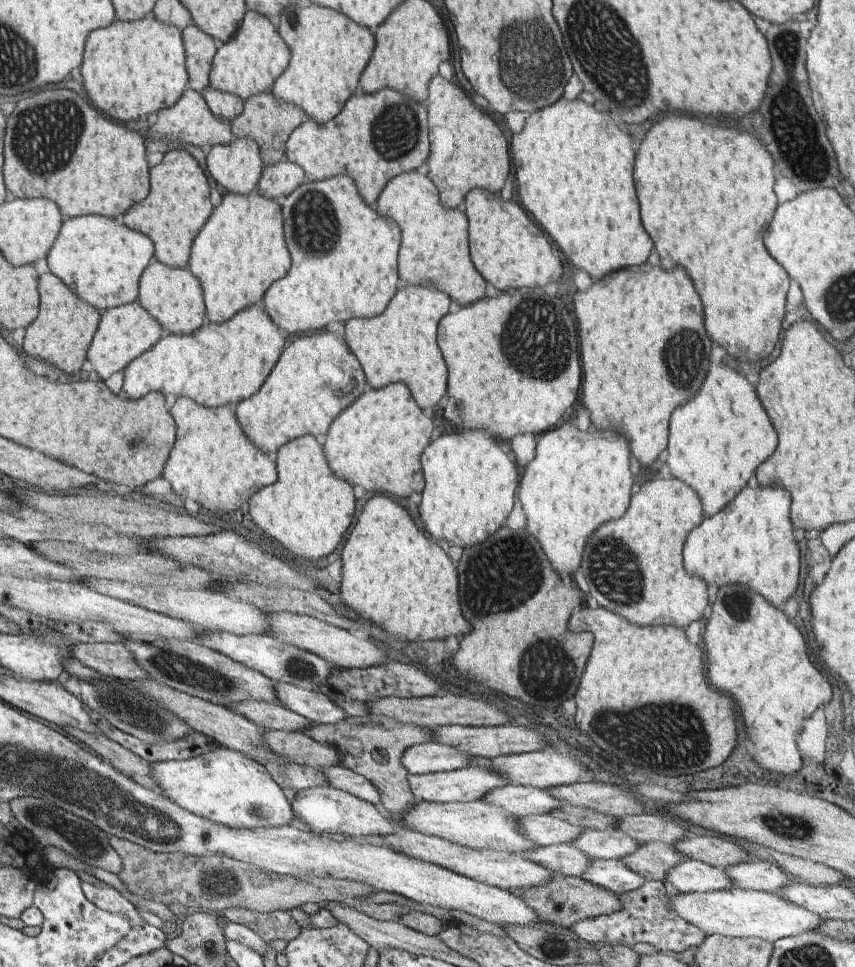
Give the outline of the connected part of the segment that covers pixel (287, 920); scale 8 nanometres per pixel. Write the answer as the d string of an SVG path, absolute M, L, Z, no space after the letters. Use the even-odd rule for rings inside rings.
M229 907L220 912L226 922L238 924L258 934L266 943L272 940L292 942L300 936L300 926L287 911L255 912L246 908Z

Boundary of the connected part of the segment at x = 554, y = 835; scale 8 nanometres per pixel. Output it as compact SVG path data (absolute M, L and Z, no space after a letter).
M550 813L523 816L520 818L520 826L521 832L539 846L568 843L584 830L584 827L570 824Z

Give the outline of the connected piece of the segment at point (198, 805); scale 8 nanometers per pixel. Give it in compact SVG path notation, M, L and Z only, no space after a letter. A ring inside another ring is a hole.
M213 747L187 760L152 763L152 770L157 772L161 793L170 800L189 812L232 828L285 826L295 817L284 790L269 769L260 761L233 749Z

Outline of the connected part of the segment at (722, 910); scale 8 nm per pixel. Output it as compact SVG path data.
M732 887L730 890L710 892L693 892L672 894L670 908L678 917L696 925L708 936L724 935L725 937L752 937L770 943L777 940L794 937L798 934L816 930L822 920L818 915L808 912L797 904L788 902L776 893L766 891L751 891Z

